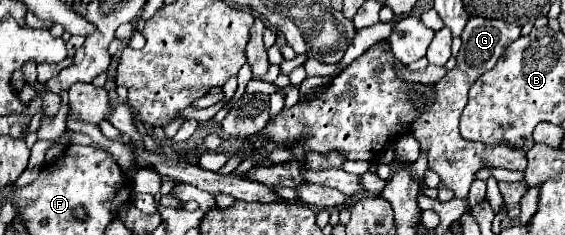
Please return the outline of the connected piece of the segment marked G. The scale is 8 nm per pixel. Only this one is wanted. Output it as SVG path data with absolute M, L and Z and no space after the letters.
M471 17L470 21L466 23L464 27L464 33L462 33L462 49L456 57L458 65L446 73L446 77L442 77L436 85L434 85L434 91L436 91L436 101L430 105L430 109L426 111L426 115L422 115L422 119L416 119L414 125L410 125L410 131L412 135L418 139L418 143L422 147L428 149L428 167L434 169L442 183L452 189L456 193L456 197L468 197L472 181L476 179L476 173L484 167L496 167L500 165L502 169L510 169L510 171L524 171L526 169L526 155L520 151L520 149L506 149L506 145L478 145L478 143L472 143L472 141L466 141L462 139L460 131L458 131L458 121L460 121L460 113L468 101L468 89L470 85L482 75L486 73L488 69L492 69L496 65L496 61L502 57L502 53L506 51L506 47L516 41L520 37L520 31L522 27L518 23L506 23L506 21L497 19L484 19L484 17Z

